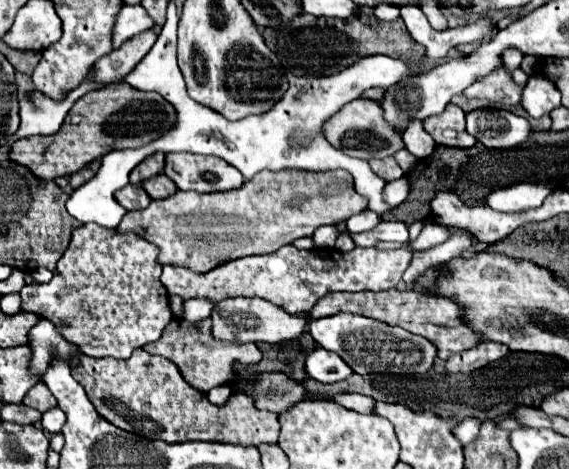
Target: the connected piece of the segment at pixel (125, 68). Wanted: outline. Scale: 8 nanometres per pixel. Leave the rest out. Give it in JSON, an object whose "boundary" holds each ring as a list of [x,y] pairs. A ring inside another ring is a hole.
{"boundary":[[[147,29],[127,39],[119,49],[113,49],[107,57],[101,57],[93,65],[93,71],[91,71],[93,77],[103,83],[123,79],[127,73],[133,71],[133,67],[143,59],[143,55],[149,53],[155,41],[157,41],[157,33],[153,29]]]}

